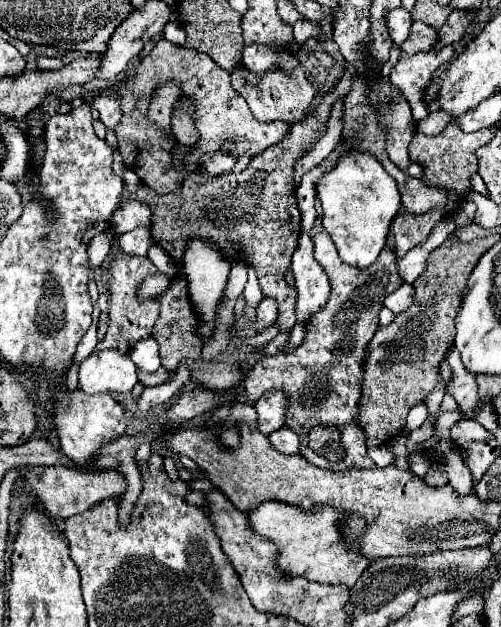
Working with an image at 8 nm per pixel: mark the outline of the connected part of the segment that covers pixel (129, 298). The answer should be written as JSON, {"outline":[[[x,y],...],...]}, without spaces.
{"outline":[[[112,241],[112,259],[106,267],[108,271],[108,315],[110,315],[110,325],[108,325],[108,333],[106,337],[96,345],[96,351],[102,351],[102,349],[118,349],[118,351],[130,351],[138,339],[144,339],[144,337],[150,337],[152,335],[152,327],[158,319],[158,313],[160,313],[160,305],[158,305],[158,299],[152,299],[152,301],[146,301],[146,303],[138,303],[136,299],[136,285],[148,275],[152,273],[156,267],[148,261],[148,259],[142,259],[142,257],[134,257],[134,255],[126,255],[118,241]]]}

